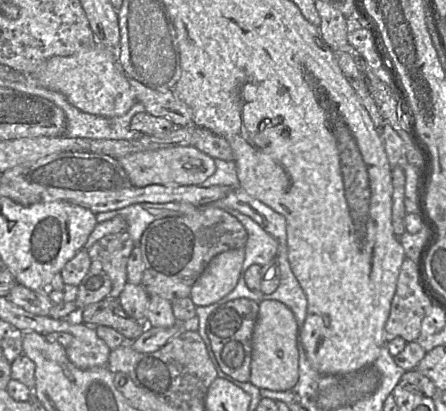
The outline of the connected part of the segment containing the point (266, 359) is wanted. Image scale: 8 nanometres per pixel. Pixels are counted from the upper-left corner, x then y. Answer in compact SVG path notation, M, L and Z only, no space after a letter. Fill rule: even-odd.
M264 300L259 304L258 316L252 334L250 383L259 389L287 391L295 386L298 377L299 353L295 316L282 302Z

